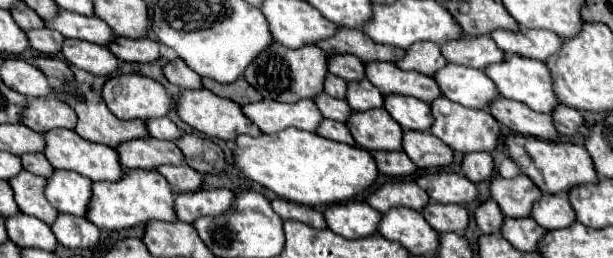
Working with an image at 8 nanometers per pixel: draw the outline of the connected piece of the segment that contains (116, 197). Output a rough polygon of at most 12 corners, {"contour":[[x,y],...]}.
{"contour":[[155,170],[93,182],[85,218],[125,230],[175,222],[175,192]]}

